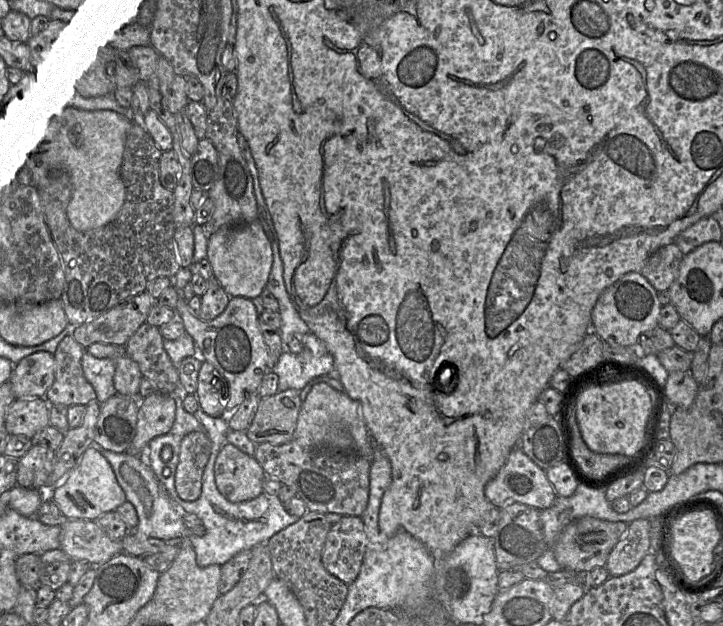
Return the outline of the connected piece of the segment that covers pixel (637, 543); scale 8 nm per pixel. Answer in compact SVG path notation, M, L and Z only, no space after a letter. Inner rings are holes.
M634 520L610 552L605 568L610 576L625 575L635 570L650 551L650 520Z

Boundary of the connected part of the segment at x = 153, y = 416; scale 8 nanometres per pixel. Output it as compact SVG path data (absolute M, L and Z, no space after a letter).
M156 392L141 398L137 412L135 436L126 452L139 456L151 439L170 431L174 420L175 400L173 394Z

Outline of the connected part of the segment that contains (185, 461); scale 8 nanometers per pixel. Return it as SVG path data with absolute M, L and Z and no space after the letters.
M205 431L190 432L182 439L175 475L175 488L181 499L191 502L199 498L210 453L211 441Z

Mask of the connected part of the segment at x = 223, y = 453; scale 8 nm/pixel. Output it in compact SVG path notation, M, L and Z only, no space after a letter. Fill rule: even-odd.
M225 442L214 464L214 478L218 491L228 501L238 503L252 500L263 493L263 483L267 475L254 458L236 446Z

